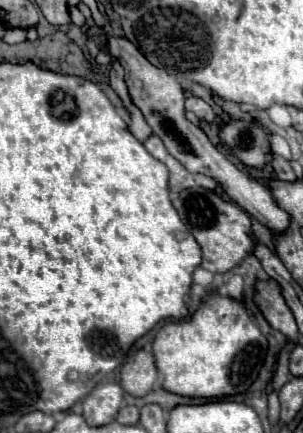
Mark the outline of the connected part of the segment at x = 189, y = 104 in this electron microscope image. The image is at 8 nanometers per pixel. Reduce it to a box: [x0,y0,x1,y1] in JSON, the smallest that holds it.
[186,96,216,122]

